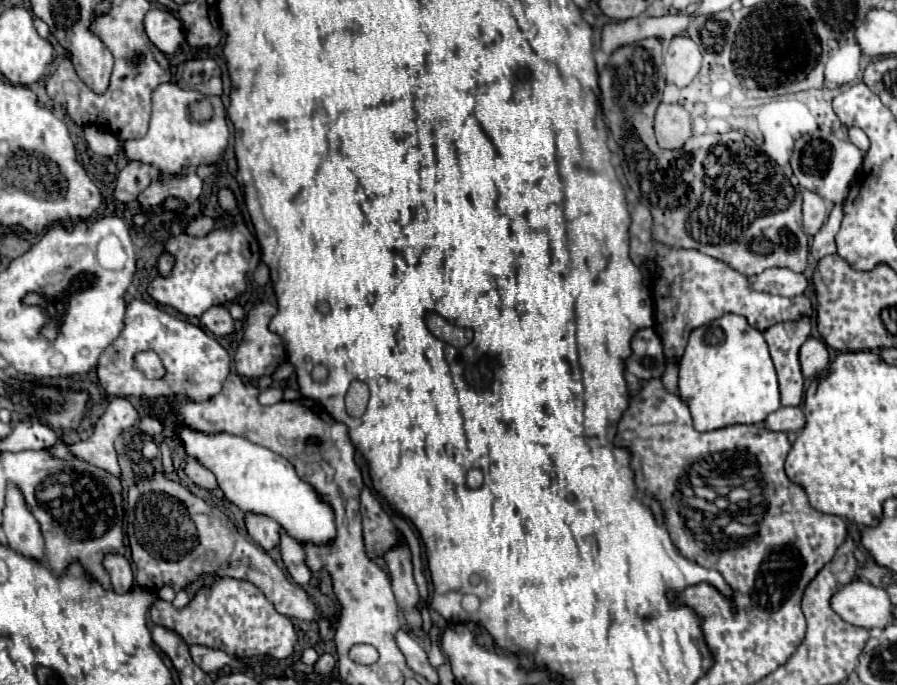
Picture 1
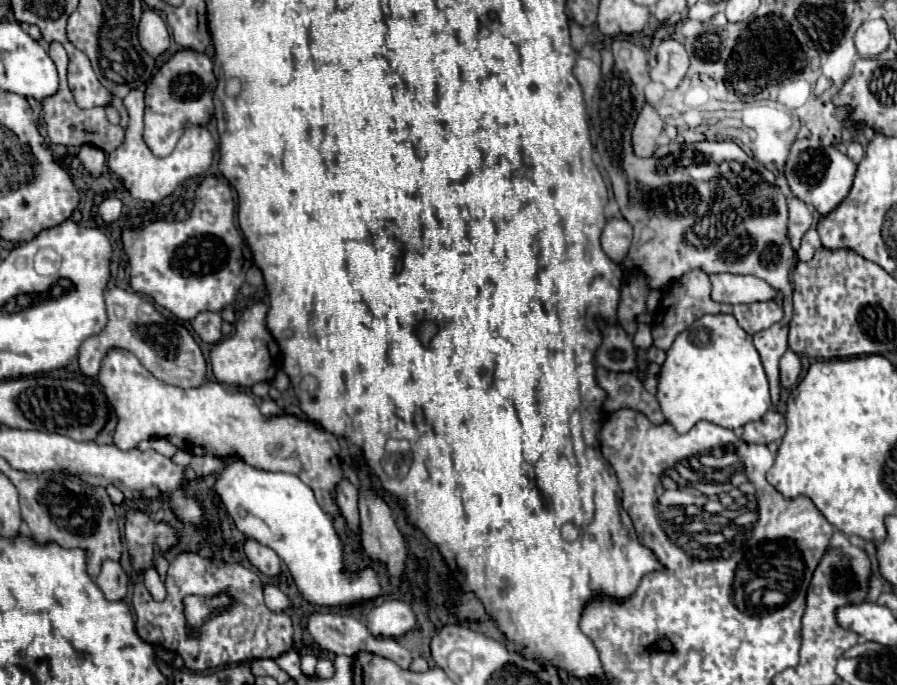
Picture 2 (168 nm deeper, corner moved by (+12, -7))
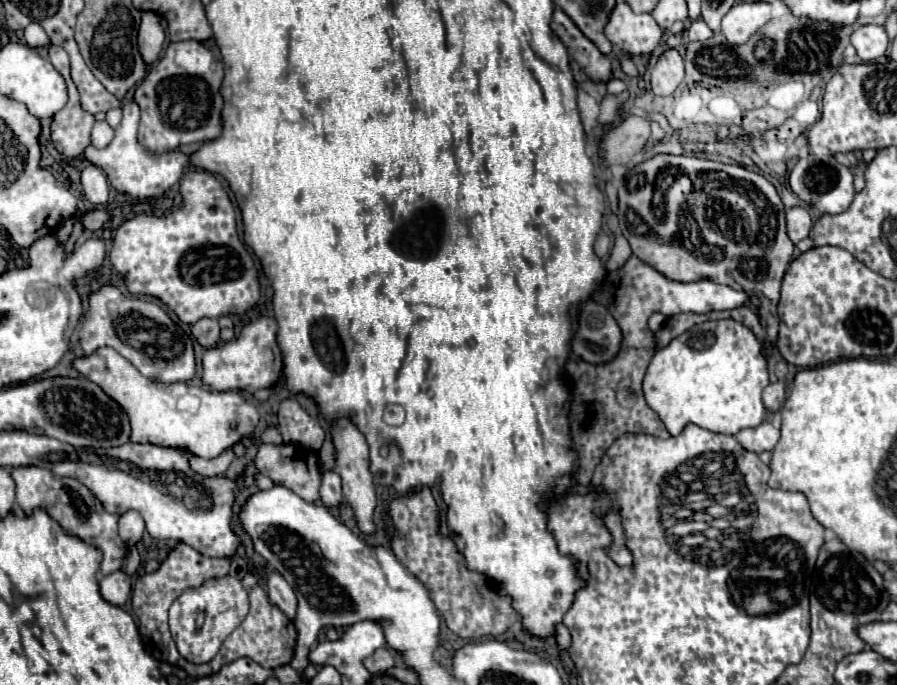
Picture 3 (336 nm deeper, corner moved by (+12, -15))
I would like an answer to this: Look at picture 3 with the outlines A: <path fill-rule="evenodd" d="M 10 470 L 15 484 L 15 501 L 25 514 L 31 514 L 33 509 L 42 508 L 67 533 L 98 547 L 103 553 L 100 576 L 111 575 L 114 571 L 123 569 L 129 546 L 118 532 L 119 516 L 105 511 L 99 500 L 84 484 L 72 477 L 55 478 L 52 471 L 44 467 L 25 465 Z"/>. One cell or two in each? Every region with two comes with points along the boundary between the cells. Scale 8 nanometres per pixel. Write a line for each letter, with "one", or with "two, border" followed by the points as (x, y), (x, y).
A: one

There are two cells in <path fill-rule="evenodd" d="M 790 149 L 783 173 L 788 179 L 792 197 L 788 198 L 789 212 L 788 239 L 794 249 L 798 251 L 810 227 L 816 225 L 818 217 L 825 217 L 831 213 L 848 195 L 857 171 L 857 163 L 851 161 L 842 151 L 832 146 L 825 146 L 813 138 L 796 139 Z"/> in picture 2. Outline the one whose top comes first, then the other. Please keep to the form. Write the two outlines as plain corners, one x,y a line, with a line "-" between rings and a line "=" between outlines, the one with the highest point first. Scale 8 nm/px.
813,138
796,139
791,148
783,173
788,179
792,196
811,206
818,217
825,217
848,195
857,171
857,163
851,161
842,151
822,145
=
795,196
788,198
787,208
789,212
788,239
794,251
798,251
804,234
810,227
816,225
817,215
811,206

